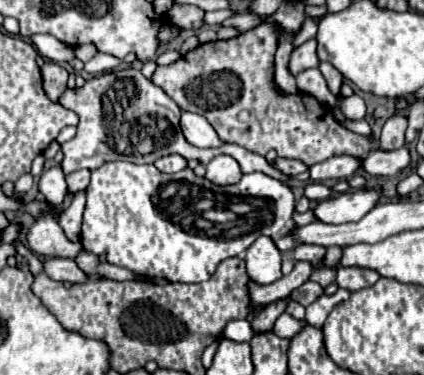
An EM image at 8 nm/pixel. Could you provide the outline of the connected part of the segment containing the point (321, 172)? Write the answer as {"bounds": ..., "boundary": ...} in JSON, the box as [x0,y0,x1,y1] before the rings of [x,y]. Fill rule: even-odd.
{"bounds":[311,155,359,181],"boundary":[[[337,155],[335,159],[327,159],[323,163],[317,163],[311,167],[311,179],[313,181],[325,181],[325,179],[349,179],[359,169],[359,159],[353,155]]]}

